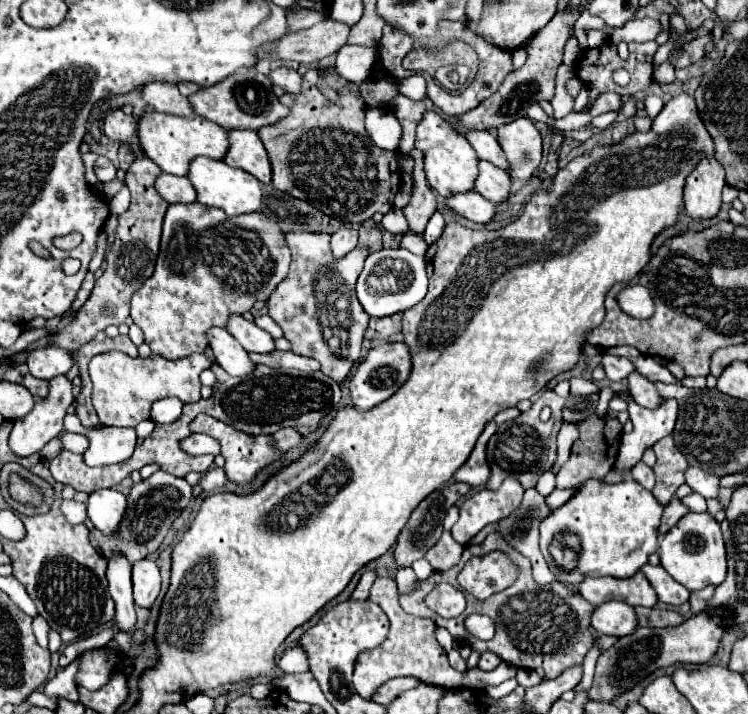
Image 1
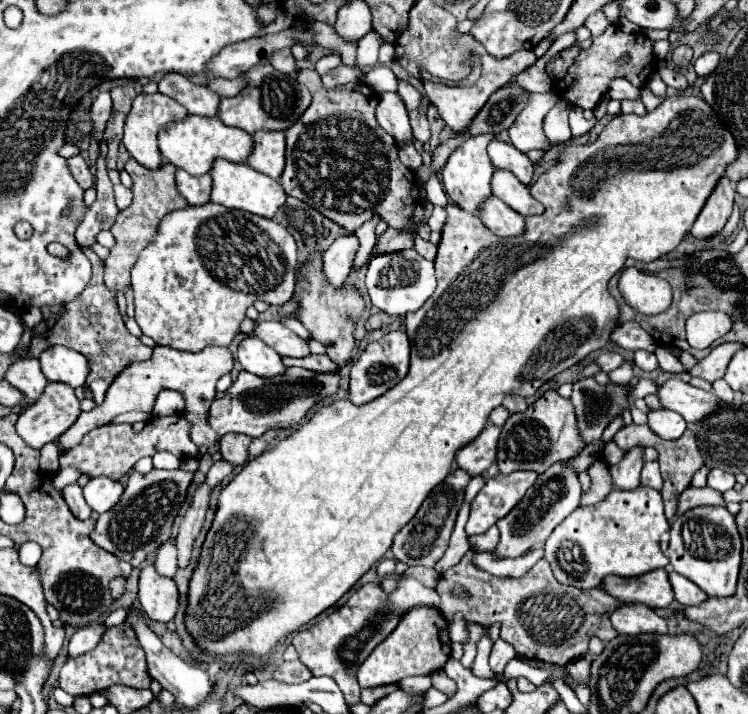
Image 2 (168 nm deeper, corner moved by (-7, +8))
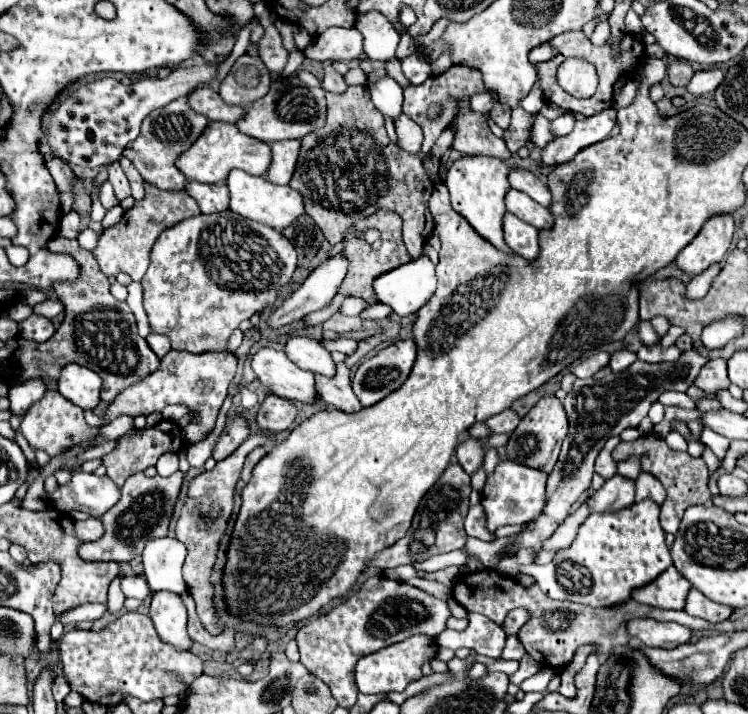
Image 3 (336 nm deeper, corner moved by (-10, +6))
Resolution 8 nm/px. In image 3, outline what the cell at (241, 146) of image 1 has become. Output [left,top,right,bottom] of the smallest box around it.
[266,140,300,184]

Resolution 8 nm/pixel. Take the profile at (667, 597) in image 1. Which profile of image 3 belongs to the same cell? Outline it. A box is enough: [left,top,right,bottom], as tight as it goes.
[684,588,732,622]

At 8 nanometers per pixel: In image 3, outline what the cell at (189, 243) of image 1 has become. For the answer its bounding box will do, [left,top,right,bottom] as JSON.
[140,210,298,354]

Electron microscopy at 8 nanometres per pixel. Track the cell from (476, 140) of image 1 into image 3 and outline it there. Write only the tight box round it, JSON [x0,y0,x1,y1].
[508,166,552,206]

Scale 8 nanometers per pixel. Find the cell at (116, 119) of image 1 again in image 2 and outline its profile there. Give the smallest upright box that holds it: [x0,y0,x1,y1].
[123,94,189,168]

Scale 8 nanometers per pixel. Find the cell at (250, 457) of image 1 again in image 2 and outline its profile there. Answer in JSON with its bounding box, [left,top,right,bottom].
[219,434,251,466]

